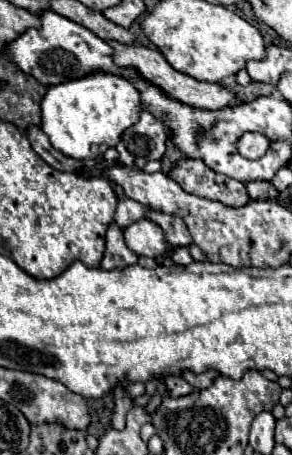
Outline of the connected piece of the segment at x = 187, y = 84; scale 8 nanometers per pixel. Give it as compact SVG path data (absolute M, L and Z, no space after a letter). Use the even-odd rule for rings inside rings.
M110 40L108 44L114 48L112 58L114 58L116 66L134 68L146 82L150 82L152 86L158 86L172 100L178 100L182 104L188 104L188 106L200 108L200 110L220 110L220 108L224 108L228 104L230 106L236 104L236 98L234 98L234 94L230 90L226 90L226 88L222 88L218 84L200 82L200 80L196 80L192 76L186 76L186 74L174 70L158 50L150 50L150 48L146 48L146 46L138 44L138 42L134 42L134 44L118 44L118 42Z

